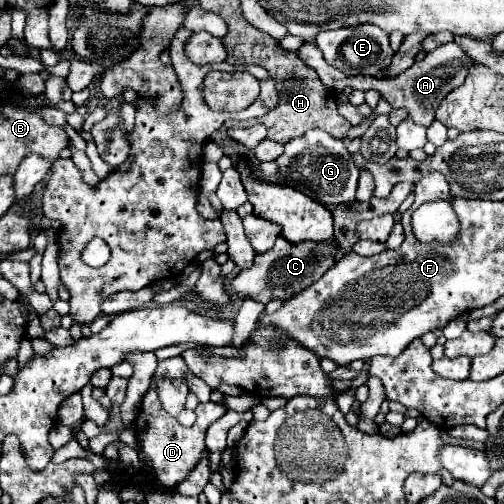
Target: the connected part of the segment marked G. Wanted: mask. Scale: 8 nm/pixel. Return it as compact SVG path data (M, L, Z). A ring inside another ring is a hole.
M310 129L306 135L284 145L284 153L276 159L278 175L284 185L306 193L320 205L340 205L354 201L358 185L358 169L352 165L350 153L340 139L330 137L324 129Z

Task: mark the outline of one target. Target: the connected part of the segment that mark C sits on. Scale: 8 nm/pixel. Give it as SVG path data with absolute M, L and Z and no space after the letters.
M282 237L276 239L274 247L262 255L256 255L252 267L242 269L228 285L226 291L238 299L254 299L260 303L270 303L272 299L290 299L296 293L304 291L312 283L316 283L330 265L338 259L338 249L332 249L332 245L288 245Z

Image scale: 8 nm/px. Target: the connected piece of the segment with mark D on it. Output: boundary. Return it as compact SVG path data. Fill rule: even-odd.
M172 357L172 359L160 361L154 375L152 375L150 389L142 397L142 403L136 411L136 421L134 421L134 433L136 433L136 439L140 443L140 453L144 453L150 459L150 467L148 467L146 475L142 475L142 471L136 471L138 475L132 477L136 483L142 483L146 479L148 483L152 483L160 489L174 491L188 477L188 473L200 463L202 453L206 451L206 445L204 445L206 429L226 413L226 407L222 407L220 403L212 403L212 401L210 403L198 403L198 407L196 407L198 419L192 427L182 427L170 413L166 413L160 407L160 399L158 399L158 393L156 393L156 383L160 379L186 381L186 373L190 373L190 369L186 367L184 359L182 357Z

